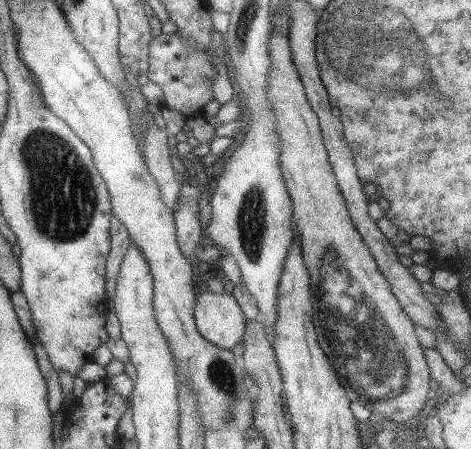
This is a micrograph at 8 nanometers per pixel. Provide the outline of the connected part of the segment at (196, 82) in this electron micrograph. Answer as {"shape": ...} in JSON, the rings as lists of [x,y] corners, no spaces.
{"shape":[[[177,34],[164,35],[150,39],[146,77],[163,91],[163,107],[171,107],[181,112],[185,117],[195,118],[201,115],[202,107],[212,99],[212,79],[214,78],[213,64],[209,56],[197,48],[193,48],[188,41],[184,41]]]}

